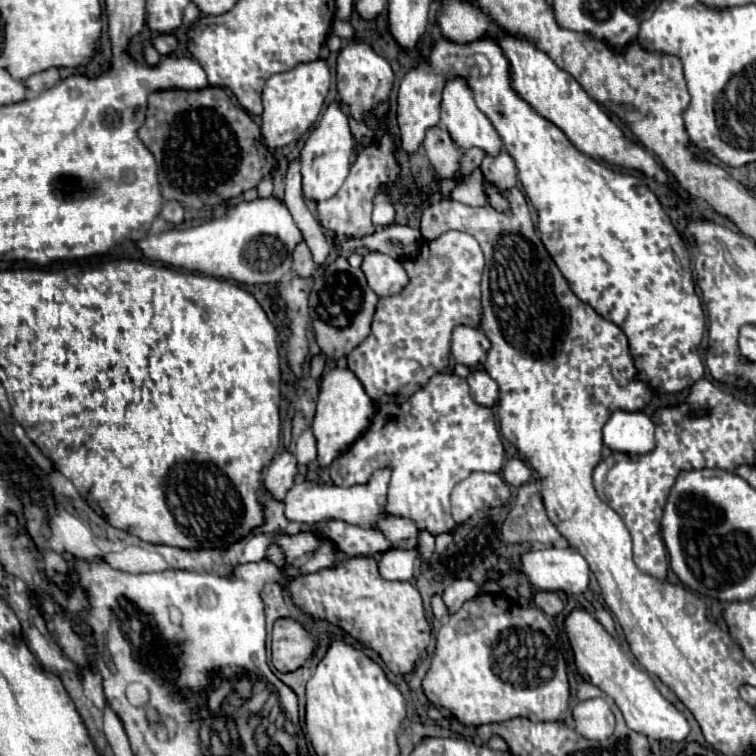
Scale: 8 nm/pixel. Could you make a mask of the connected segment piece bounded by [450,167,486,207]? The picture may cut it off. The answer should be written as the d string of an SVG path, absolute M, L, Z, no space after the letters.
M480 167L460 187L456 187L450 197L472 207L482 207L486 203L486 197L484 197L484 179L480 173Z

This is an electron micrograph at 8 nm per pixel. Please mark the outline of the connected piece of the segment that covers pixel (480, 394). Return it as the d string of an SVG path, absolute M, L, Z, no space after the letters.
M472 369L466 381L470 385L470 395L476 403L492 407L498 401L498 385L488 377L486 371Z

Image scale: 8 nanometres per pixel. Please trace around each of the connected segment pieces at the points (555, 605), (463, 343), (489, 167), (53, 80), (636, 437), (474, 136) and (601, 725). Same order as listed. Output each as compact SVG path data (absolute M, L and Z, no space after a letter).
M538 591L536 595L534 595L534 601L536 601L536 605L538 607L542 607L548 615L556 615L556 613L560 613L562 611L562 601L554 595L554 593L546 593L546 591Z
M458 325L452 331L452 357L456 363L468 365L468 367L476 367L484 361L486 351L490 349L490 341L486 339L486 335L474 327L466 327L466 325Z
M502 151L498 157L484 157L482 173L484 173L486 181L496 185L498 189L512 189L518 181L516 165L506 151Z
M52 67L52 69L46 69L46 71L40 71L40 73L30 75L24 81L24 85L30 89L30 93L42 93L44 89L54 87L58 81L60 81L60 73L58 73L56 67Z
M616 411L604 425L604 445L628 455L650 453L656 445L654 423L644 411Z
M454 79L454 81L446 83L444 95L442 95L440 123L448 129L454 145L460 147L460 149L480 147L486 155L498 155L502 151L502 141L498 137L496 129L492 127L488 117L476 107L476 103L472 99L472 91L470 91L470 87L468 87L468 83L464 79Z
M602 697L580 701L572 709L572 717L574 727L582 737L602 741L614 733L614 715L608 701Z

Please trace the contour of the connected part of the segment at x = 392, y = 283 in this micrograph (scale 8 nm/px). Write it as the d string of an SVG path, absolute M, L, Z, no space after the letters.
M366 253L362 271L370 289L378 297L396 295L408 285L408 275L402 267L402 261L396 261L384 253Z

